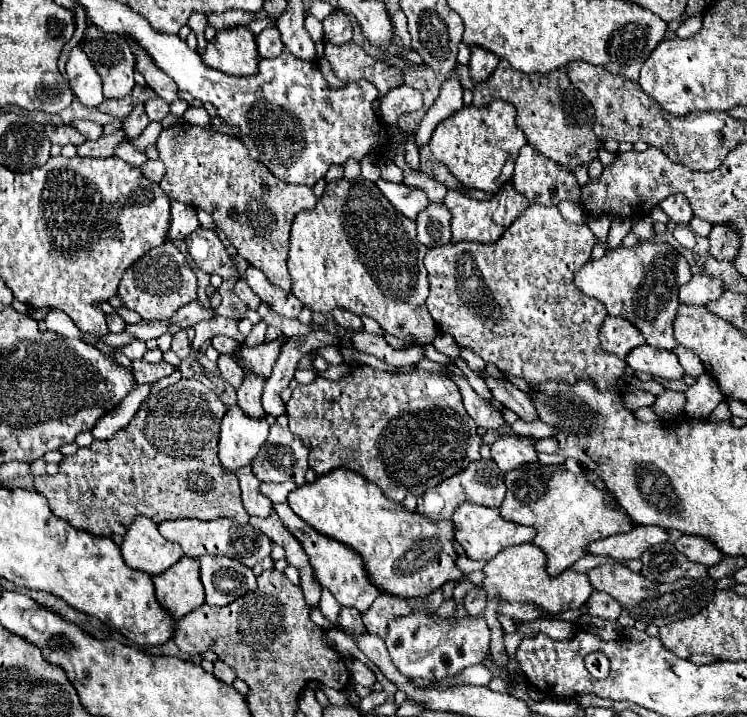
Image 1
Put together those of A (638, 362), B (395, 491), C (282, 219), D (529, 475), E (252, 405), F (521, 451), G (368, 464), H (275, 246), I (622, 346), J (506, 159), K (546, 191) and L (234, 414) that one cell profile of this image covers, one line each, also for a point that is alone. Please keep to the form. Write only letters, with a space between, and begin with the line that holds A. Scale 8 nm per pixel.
A
B G
C H
D
E
F
I
J
K
L

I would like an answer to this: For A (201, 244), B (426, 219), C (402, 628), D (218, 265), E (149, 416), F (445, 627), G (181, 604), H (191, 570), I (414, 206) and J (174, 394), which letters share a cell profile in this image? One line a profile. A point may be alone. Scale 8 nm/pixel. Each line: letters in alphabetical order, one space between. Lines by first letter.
A D
B
C F
E J
G H
I

